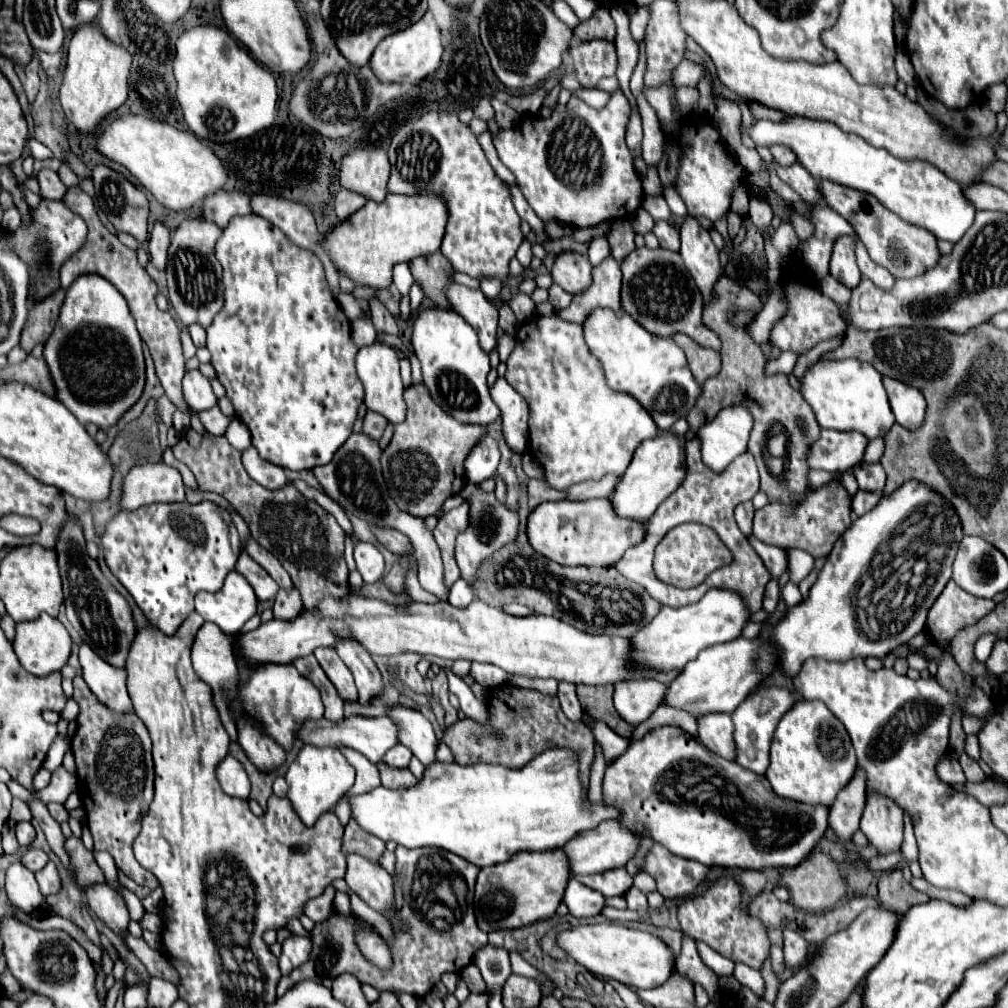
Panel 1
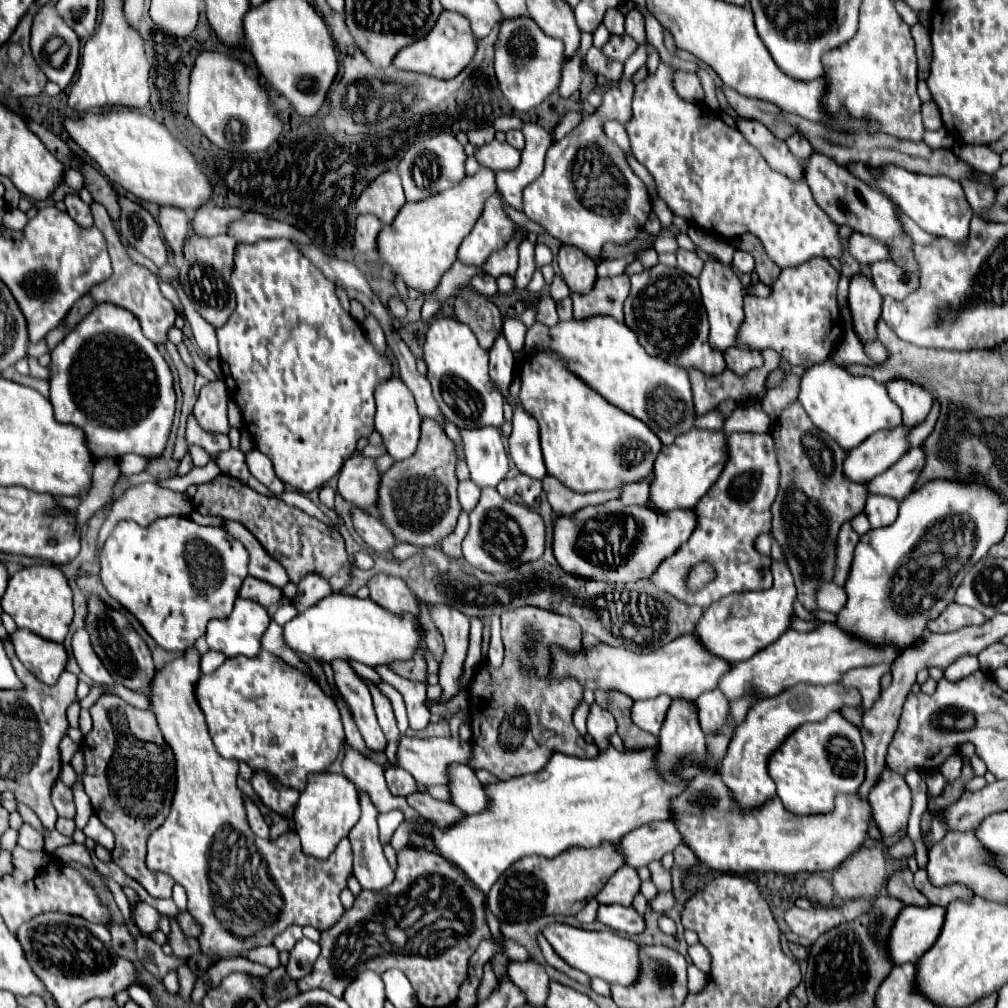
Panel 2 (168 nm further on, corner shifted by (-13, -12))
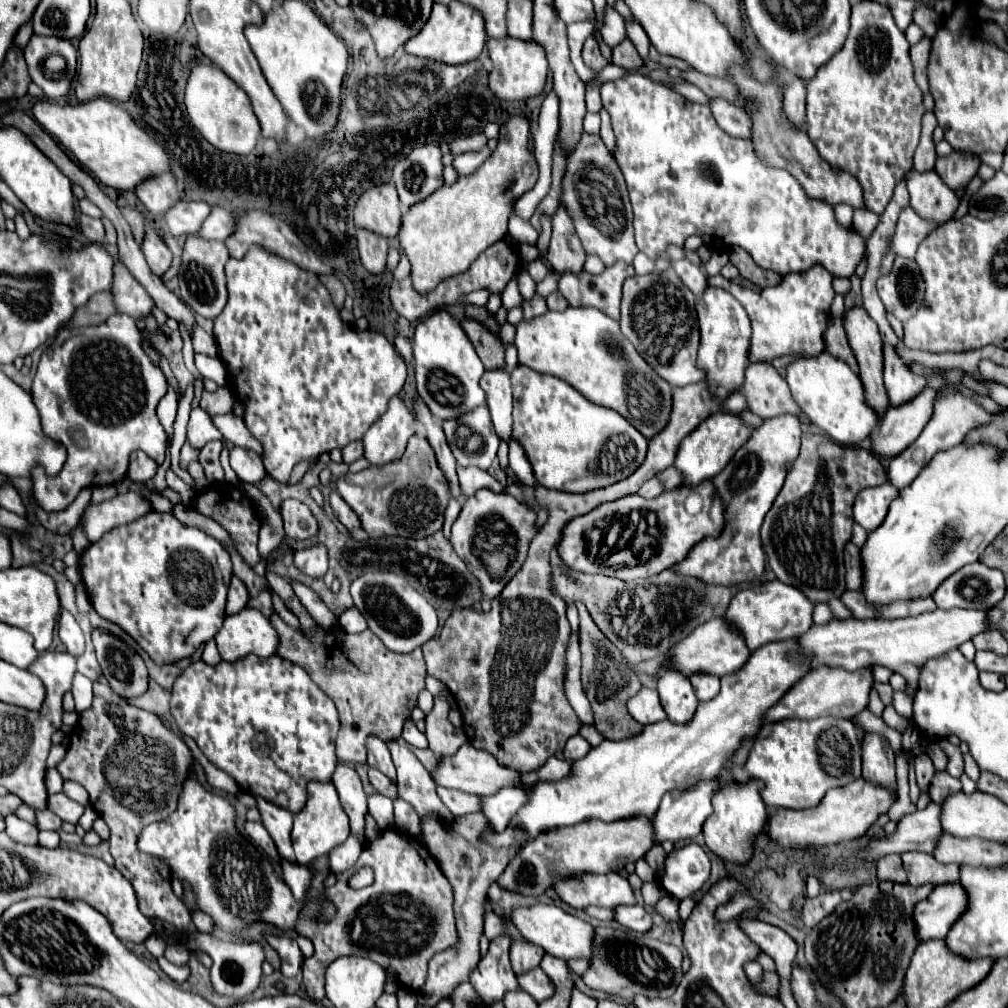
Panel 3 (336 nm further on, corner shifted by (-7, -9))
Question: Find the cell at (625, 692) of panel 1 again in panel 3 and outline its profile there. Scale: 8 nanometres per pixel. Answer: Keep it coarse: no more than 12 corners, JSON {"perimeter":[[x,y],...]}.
{"perimeter":[[642,688],[628,712],[642,726],[666,718],[658,692]]}

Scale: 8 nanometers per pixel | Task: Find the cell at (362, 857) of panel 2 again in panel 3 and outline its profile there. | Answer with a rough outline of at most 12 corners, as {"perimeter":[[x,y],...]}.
{"perimeter":[[338,764],[332,776],[350,818],[352,836],[366,838],[366,792],[354,768]]}

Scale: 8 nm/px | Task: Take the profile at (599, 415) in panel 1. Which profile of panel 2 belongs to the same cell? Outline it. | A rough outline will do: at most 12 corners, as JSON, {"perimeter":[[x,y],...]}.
{"perimeter":[[548,353],[518,401],[576,493],[652,473],[660,439]]}

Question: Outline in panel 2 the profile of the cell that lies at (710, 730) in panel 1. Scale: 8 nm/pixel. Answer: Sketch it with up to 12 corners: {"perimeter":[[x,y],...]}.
{"perimeter":[[720,689],[696,699],[704,733],[716,733],[730,709]]}

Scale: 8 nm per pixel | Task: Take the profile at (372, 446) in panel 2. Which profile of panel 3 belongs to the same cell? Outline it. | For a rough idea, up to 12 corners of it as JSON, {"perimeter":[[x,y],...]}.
{"perimeter":[[362,440],[344,446],[342,456],[346,464],[364,456]]}

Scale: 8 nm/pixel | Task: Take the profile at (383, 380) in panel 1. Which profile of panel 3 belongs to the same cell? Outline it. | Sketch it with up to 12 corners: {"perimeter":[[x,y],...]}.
{"perimeter":[[400,396],[364,434],[374,466],[404,454],[414,418]]}

